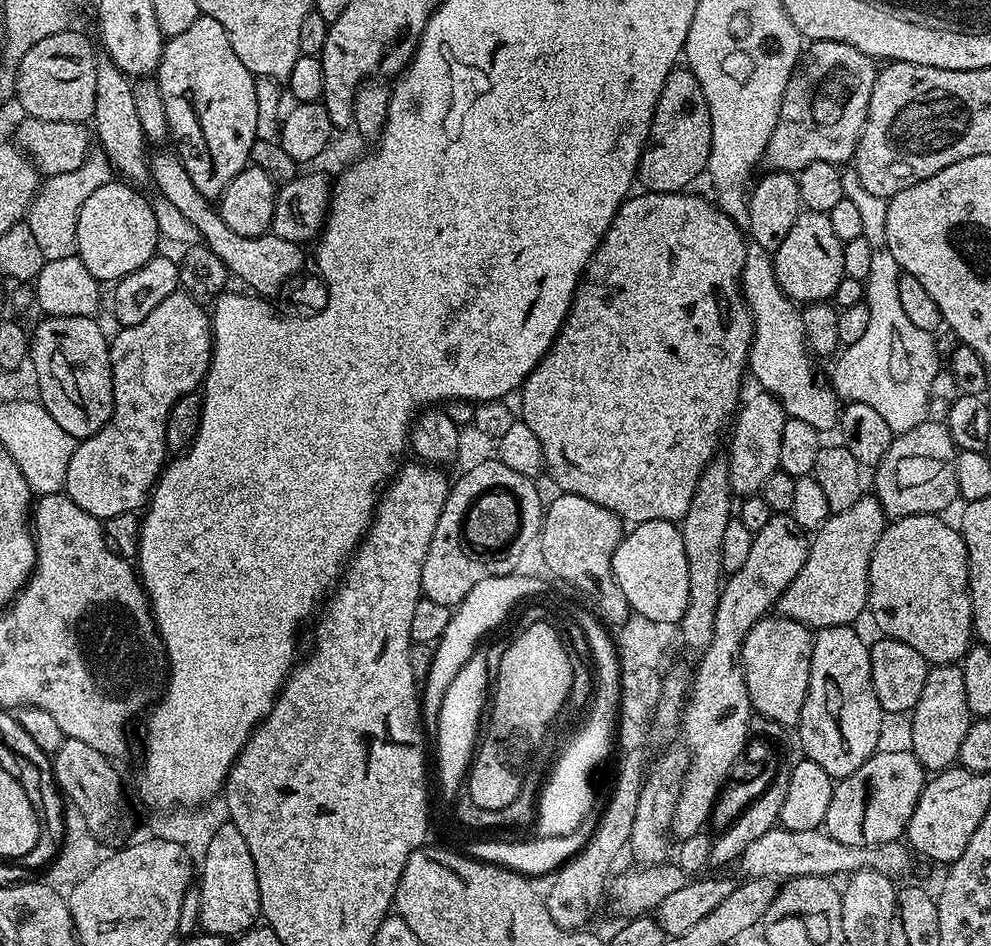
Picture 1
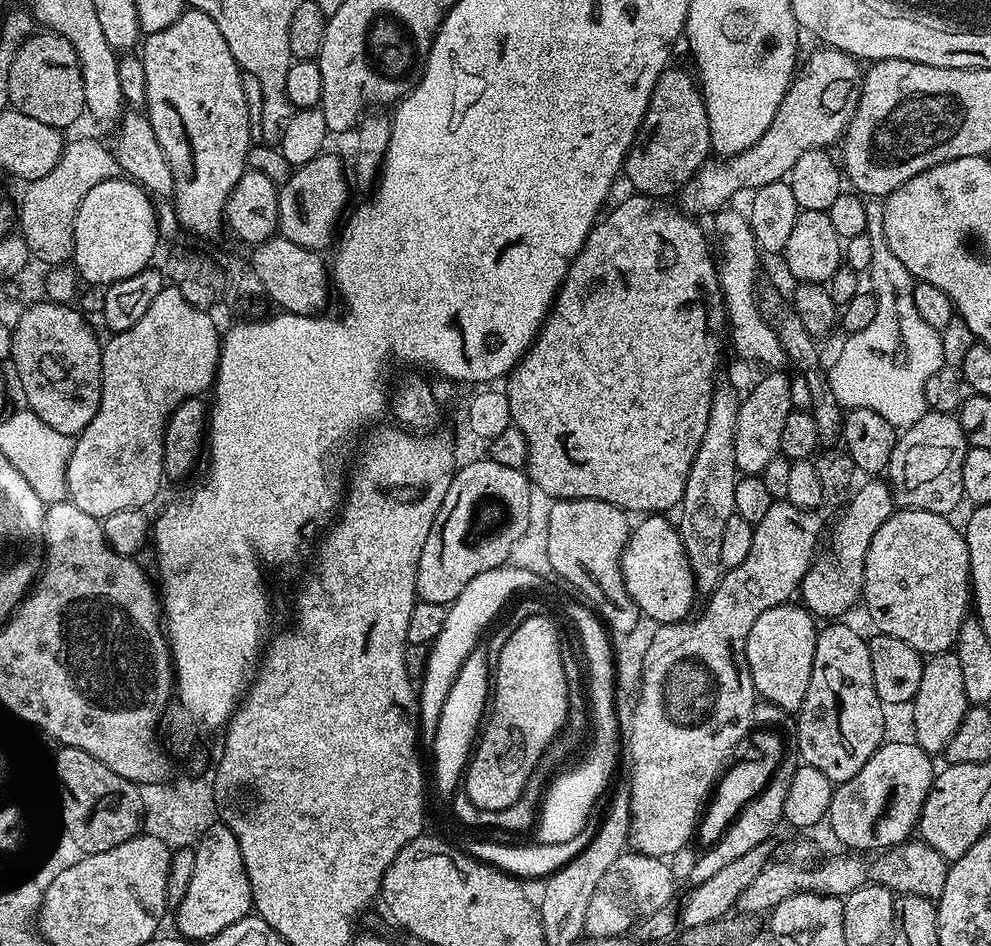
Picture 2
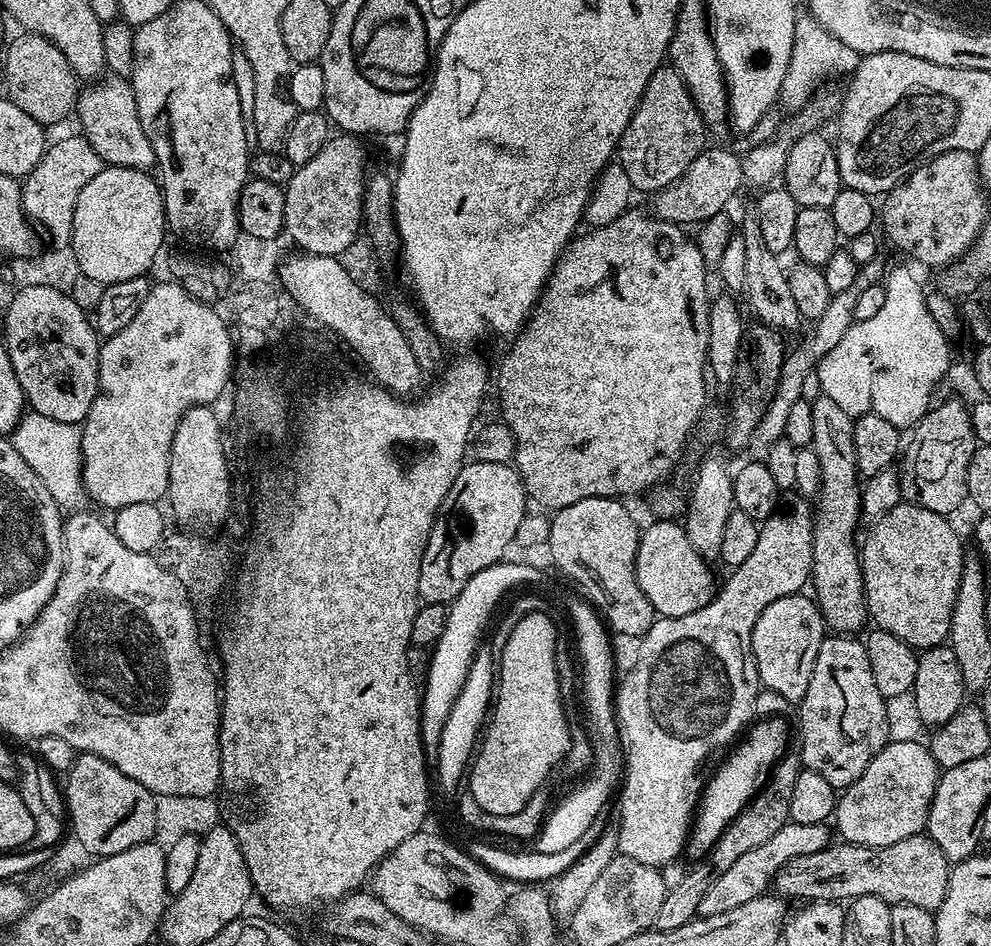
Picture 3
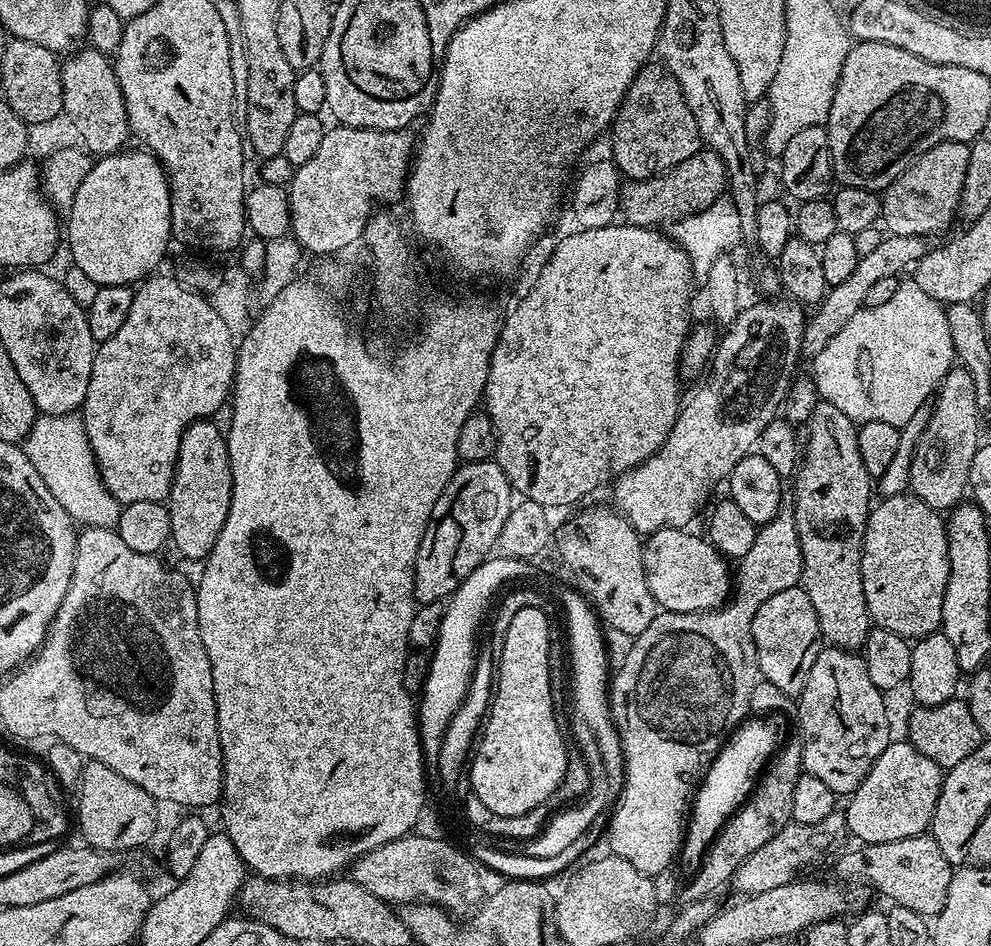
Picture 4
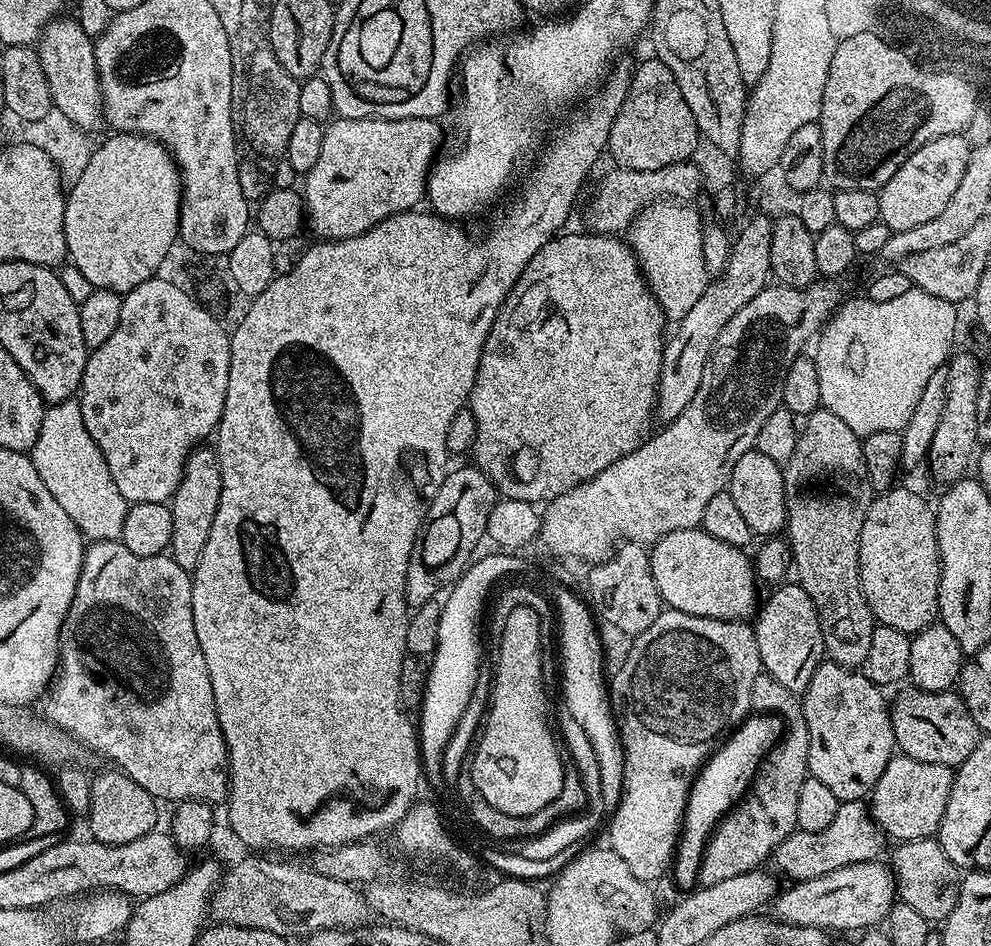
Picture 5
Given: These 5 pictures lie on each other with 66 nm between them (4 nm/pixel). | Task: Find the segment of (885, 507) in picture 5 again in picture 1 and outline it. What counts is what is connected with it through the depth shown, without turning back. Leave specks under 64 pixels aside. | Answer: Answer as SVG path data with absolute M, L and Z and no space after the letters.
M939 515L902 516L885 527L874 546L868 575L868 606L872 620L889 640L914 646L929 665L956 664L974 644L972 599L968 593L968 551L964 537Z

